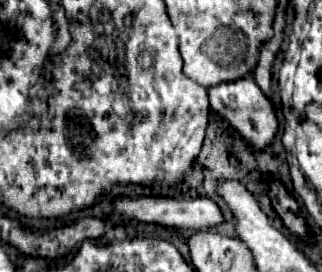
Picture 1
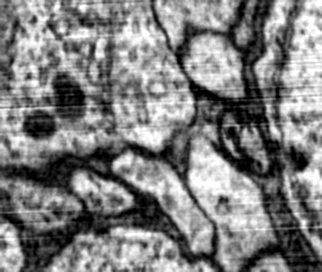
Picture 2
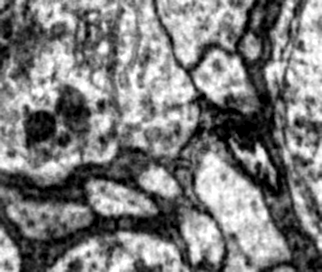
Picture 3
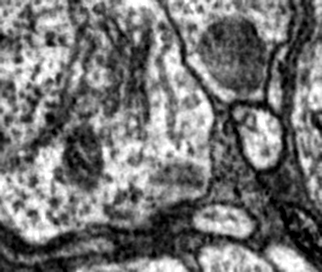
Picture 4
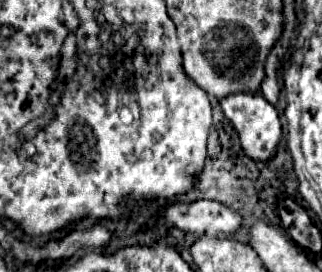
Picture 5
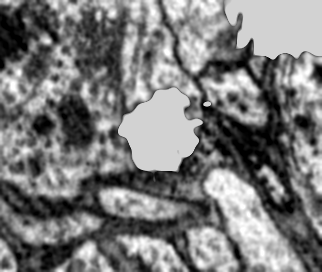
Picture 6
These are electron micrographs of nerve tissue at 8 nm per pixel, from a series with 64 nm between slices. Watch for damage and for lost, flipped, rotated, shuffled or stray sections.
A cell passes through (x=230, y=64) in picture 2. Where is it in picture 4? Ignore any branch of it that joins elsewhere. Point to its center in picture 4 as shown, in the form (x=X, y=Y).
(x=262, y=134)

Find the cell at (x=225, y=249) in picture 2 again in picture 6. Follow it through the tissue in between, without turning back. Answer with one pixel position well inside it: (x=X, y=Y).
(x=265, y=253)

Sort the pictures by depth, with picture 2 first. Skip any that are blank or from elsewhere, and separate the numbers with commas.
2, 3, 6, 1, 5, 4

